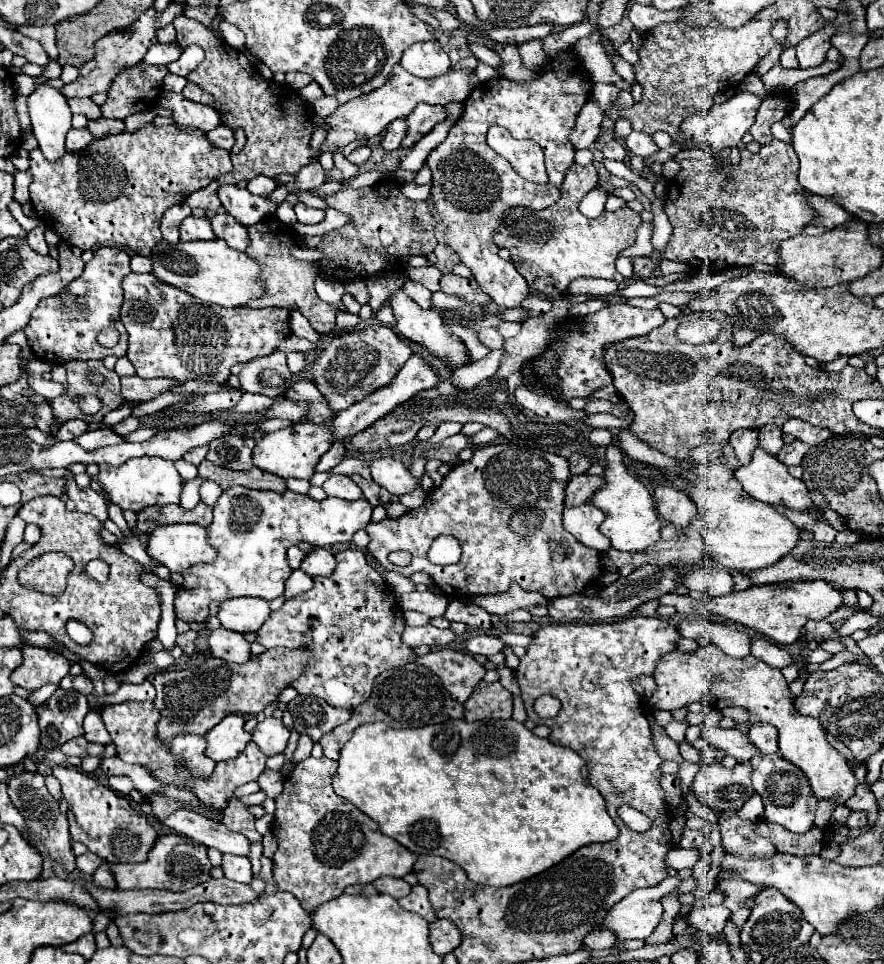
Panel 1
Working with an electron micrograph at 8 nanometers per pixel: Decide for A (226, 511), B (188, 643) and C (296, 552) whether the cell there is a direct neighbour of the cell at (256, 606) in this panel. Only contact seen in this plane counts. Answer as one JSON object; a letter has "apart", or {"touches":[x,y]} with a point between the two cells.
{"A":{"touches":[246,596]},"B":"apart","C":"apart"}

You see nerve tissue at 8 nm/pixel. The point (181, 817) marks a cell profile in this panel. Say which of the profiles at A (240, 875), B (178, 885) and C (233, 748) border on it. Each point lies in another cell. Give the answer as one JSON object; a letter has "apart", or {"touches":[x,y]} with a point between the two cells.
{"A":{"touches":[235,854]},"B":{"touches":[191,839]},"C":"apart"}

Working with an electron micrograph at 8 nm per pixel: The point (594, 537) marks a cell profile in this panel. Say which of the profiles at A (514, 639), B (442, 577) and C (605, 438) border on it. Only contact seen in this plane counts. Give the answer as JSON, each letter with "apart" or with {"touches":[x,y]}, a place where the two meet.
{"A":"apart","B":{"touches":[574,536]},"C":"apart"}

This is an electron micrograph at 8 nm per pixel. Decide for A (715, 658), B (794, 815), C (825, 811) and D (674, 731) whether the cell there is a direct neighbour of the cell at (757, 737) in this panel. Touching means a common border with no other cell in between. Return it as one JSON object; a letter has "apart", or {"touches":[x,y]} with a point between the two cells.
{"A":{"touches":[774,727]},"B":{"touches":[768,754]},"C":"apart","D":"apart"}

